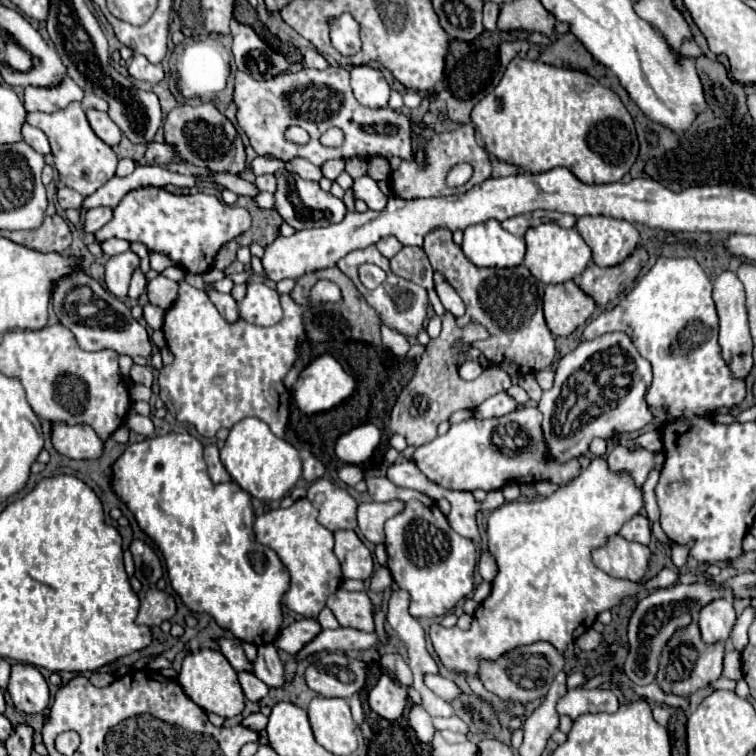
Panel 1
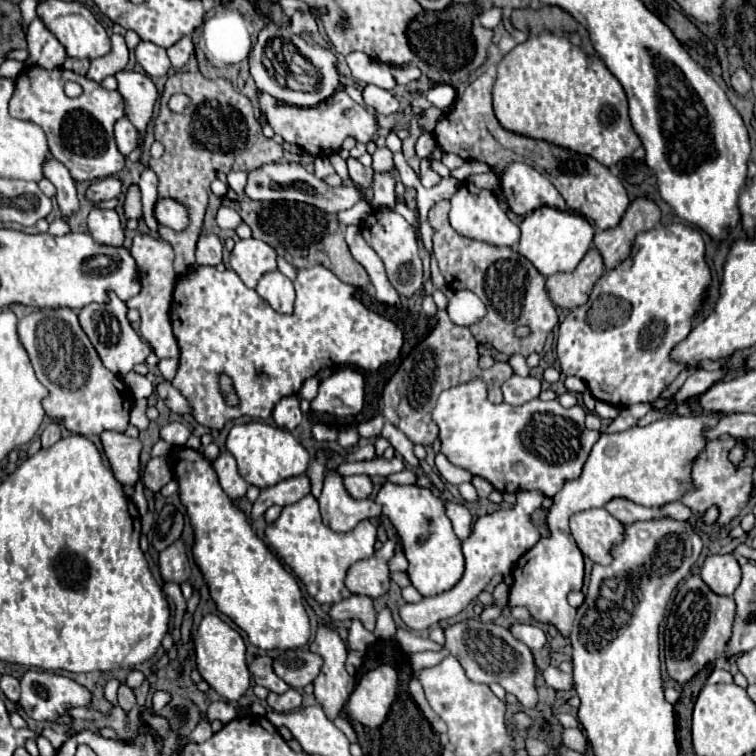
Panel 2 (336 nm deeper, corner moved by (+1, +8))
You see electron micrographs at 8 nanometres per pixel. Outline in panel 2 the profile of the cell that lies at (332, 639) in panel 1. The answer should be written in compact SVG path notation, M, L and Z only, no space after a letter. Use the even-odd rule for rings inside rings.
M517 491L517 503L511 509L501 509L495 511L491 515L483 515L477 519L477 523L473 525L473 531L469 535L467 541L463 541L463 555L465 555L465 573L461 577L461 581L441 593L441 595L433 595L433 597L423 597L419 603L405 603L401 607L401 619L407 623L409 629L421 631L421 629L429 629L431 625L455 617L459 611L463 611L473 599L477 599L477 595L485 589L485 585L491 581L491 577L495 573L507 575L513 565L517 563L517 559L527 553L533 545L539 543L541 533L539 529L533 525L531 515L537 507L541 507L543 501L543 493L539 491Z

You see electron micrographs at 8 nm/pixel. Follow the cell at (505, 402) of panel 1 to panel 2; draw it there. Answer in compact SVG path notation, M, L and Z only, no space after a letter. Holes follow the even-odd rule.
M513 375L511 379L507 379L507 383L503 383L503 397L505 403L509 405L525 405L527 401L537 399L539 393L541 393L541 381L533 375L527 377Z

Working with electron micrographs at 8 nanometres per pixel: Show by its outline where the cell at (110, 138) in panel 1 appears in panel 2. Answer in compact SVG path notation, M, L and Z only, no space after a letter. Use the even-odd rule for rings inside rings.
M119 119L115 125L115 139L117 139L117 147L123 155L129 155L141 141L139 131L131 125L129 119Z

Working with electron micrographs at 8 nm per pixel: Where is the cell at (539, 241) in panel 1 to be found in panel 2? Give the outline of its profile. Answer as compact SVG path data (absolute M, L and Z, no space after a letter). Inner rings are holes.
M541 207L535 209L531 215L527 215L521 223L521 241L517 251L527 257L539 273L553 275L561 271L573 271L579 261L585 257L585 253L591 249L595 237L593 225L579 213L573 211L559 211L553 207Z

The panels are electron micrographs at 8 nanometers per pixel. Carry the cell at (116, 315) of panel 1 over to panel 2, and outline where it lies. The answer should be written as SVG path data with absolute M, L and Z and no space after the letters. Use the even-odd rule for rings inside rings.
M111 295L111 303L107 303L107 305L91 303L91 305L83 307L79 313L79 323L81 323L83 331L87 333L87 337L91 339L99 359L119 379L123 379L137 363L145 363L147 355L151 353L149 345L133 331L133 327L129 325L125 315L127 315L127 307L121 299L115 299L115 295Z

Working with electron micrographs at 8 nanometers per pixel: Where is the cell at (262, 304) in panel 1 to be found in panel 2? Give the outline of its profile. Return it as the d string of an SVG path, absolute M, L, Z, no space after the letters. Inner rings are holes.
M269 271L259 279L259 285L255 289L275 311L291 313L293 301L295 301L295 289L289 277L285 277L281 271Z

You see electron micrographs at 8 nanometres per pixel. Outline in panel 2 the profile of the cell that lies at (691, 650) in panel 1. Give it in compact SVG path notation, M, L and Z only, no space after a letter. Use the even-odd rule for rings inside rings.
M691 575L679 587L665 627L665 667L677 683L687 683L707 663L723 655L727 639L731 639L731 623L735 601L727 595L713 593L699 575Z

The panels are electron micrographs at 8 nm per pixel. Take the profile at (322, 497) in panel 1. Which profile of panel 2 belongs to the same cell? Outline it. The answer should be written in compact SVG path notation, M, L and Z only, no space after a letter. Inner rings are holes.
M349 475L345 479L345 489L355 499L367 499L373 493L373 481L369 475Z

